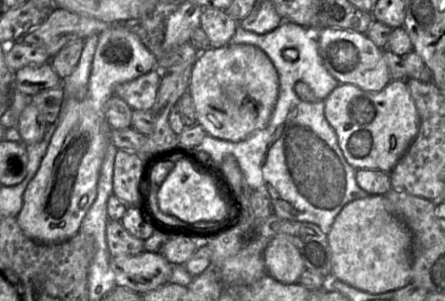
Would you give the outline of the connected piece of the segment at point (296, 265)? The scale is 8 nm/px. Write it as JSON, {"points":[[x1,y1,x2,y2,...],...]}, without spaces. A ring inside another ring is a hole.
{"points":[[277,235,263,252,266,272,284,284,296,284,305,270,298,249,285,235]]}

